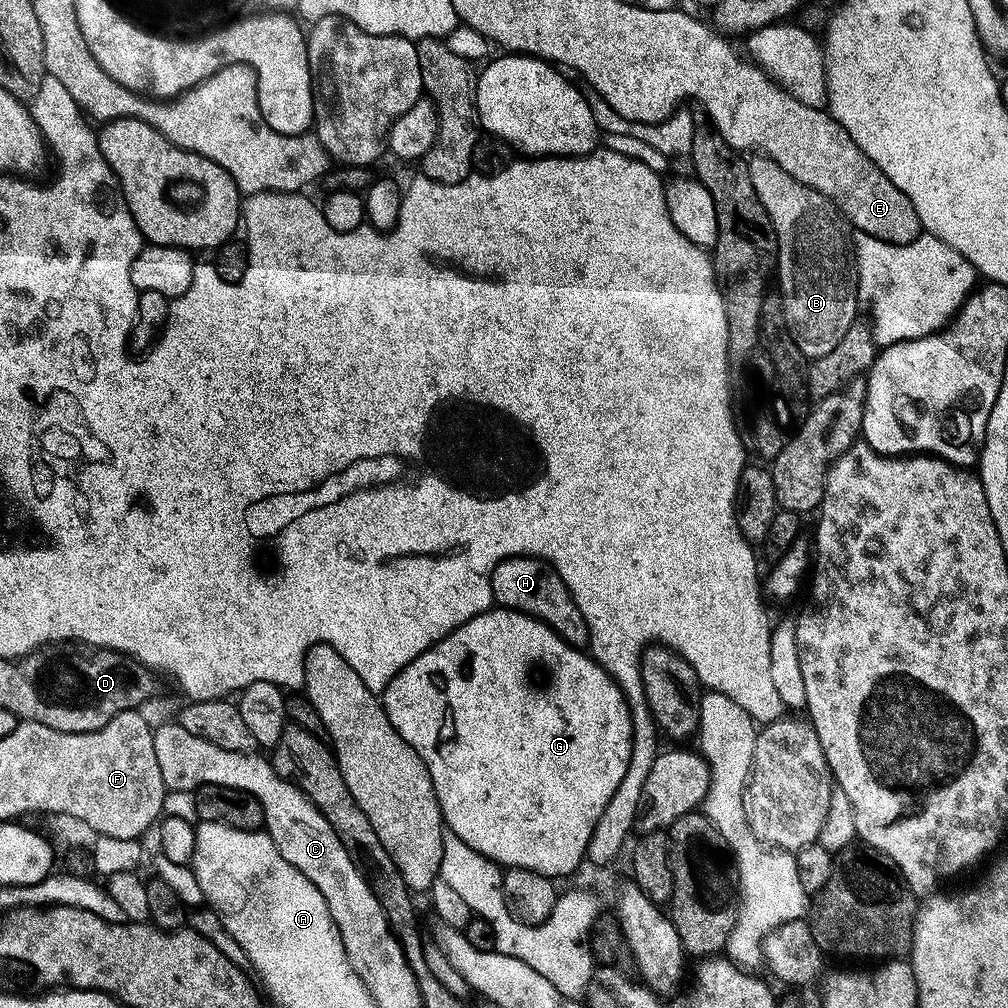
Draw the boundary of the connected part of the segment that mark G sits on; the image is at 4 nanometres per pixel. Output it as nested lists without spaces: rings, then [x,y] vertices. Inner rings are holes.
[[[493,606],[487,612],[470,618],[444,636],[437,644],[427,648],[421,656],[414,658],[385,686],[382,703],[390,726],[398,730],[400,737],[422,758],[430,778],[434,782],[436,797],[440,803],[440,813],[444,816],[447,831],[458,834],[466,846],[478,850],[486,858],[505,869],[525,868],[549,878],[571,877],[576,867],[588,856],[588,843],[598,826],[598,818],[606,810],[618,782],[626,778],[632,753],[632,712],[628,709],[628,699],[610,678],[602,665],[597,664],[587,651],[573,648],[548,624],[518,612],[515,608]]]

